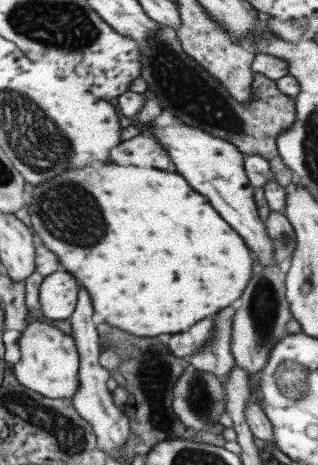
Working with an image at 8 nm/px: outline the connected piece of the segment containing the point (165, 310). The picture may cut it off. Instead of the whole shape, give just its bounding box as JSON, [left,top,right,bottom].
[25,164,253,337]

